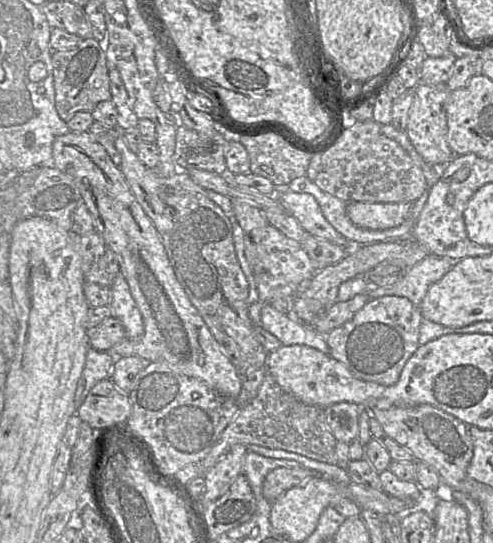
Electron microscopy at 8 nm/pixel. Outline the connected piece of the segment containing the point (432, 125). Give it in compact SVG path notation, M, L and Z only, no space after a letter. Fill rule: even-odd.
M419 83L413 89L413 102L409 109L405 132L418 154L428 163L449 163L456 155L447 142L445 101L451 90L446 83Z

